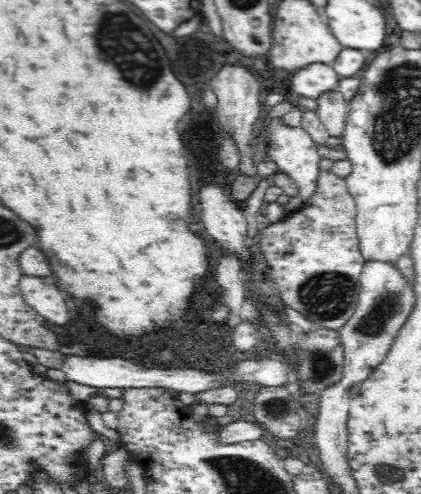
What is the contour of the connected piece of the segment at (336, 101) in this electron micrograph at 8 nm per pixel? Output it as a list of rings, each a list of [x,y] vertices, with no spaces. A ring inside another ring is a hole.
[[[337,89],[327,90],[316,101],[316,113],[319,115],[321,123],[329,130],[329,135],[331,137],[341,137],[350,110],[349,102]]]

